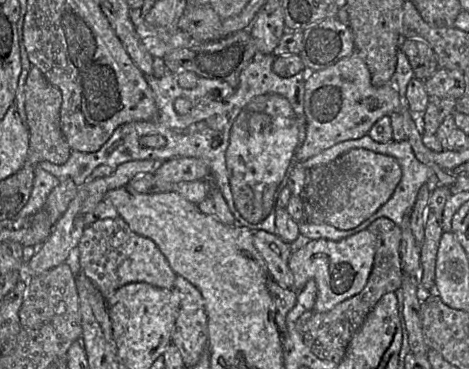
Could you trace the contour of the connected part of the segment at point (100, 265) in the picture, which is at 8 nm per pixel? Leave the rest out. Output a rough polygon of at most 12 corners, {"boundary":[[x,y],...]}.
{"boundary":[[122,218],[85,228],[81,271],[109,297],[174,287],[157,245]]}

